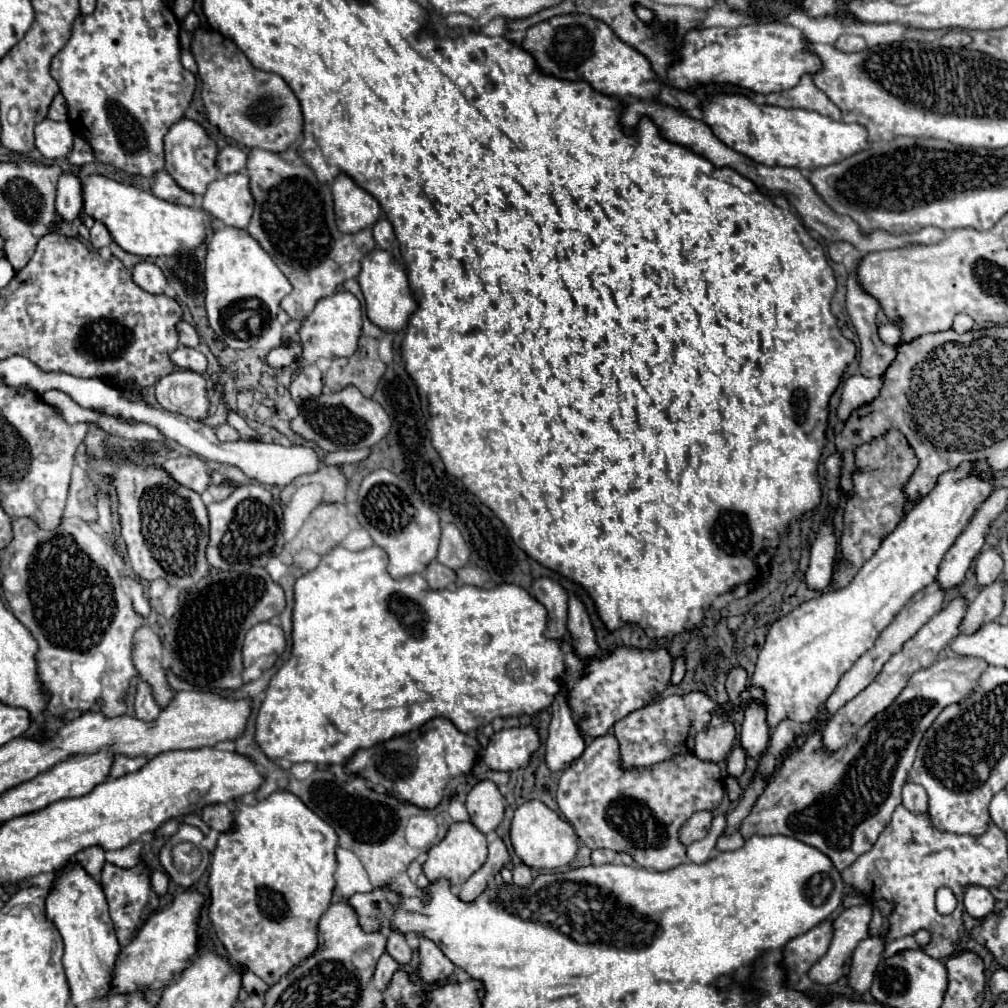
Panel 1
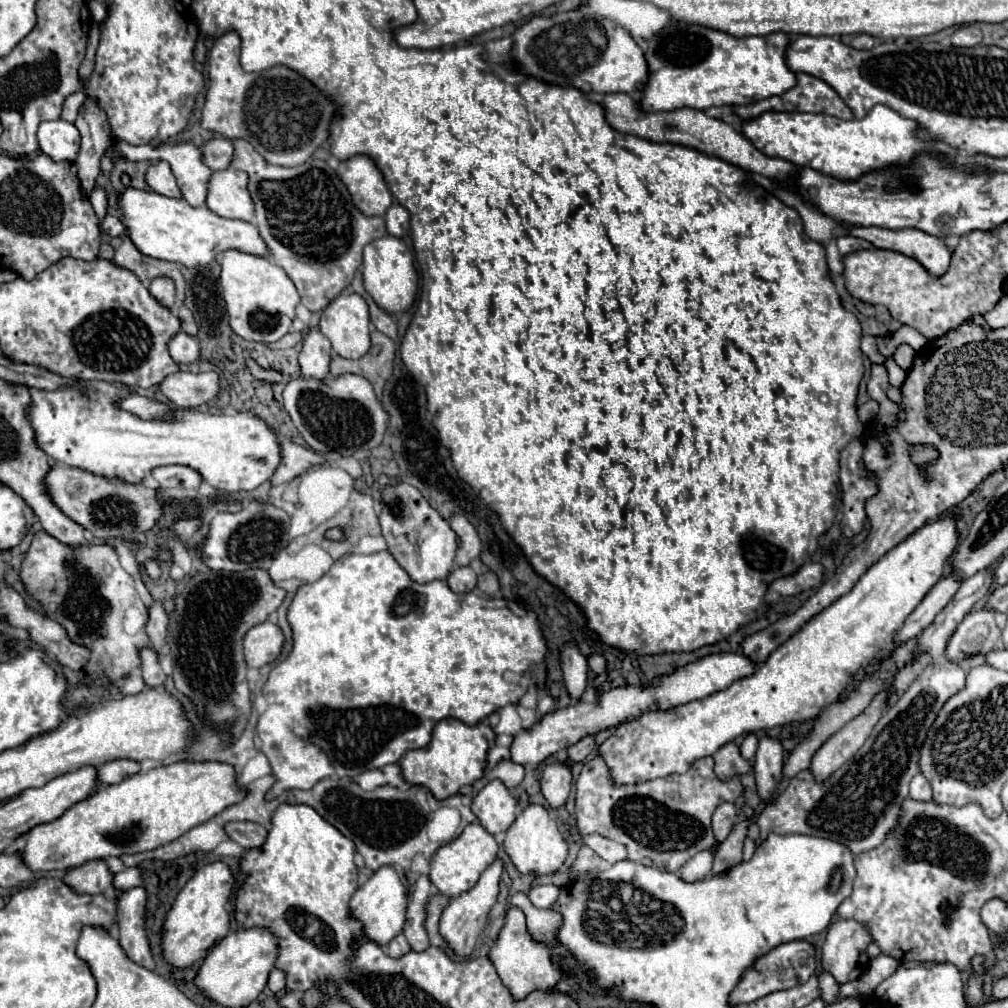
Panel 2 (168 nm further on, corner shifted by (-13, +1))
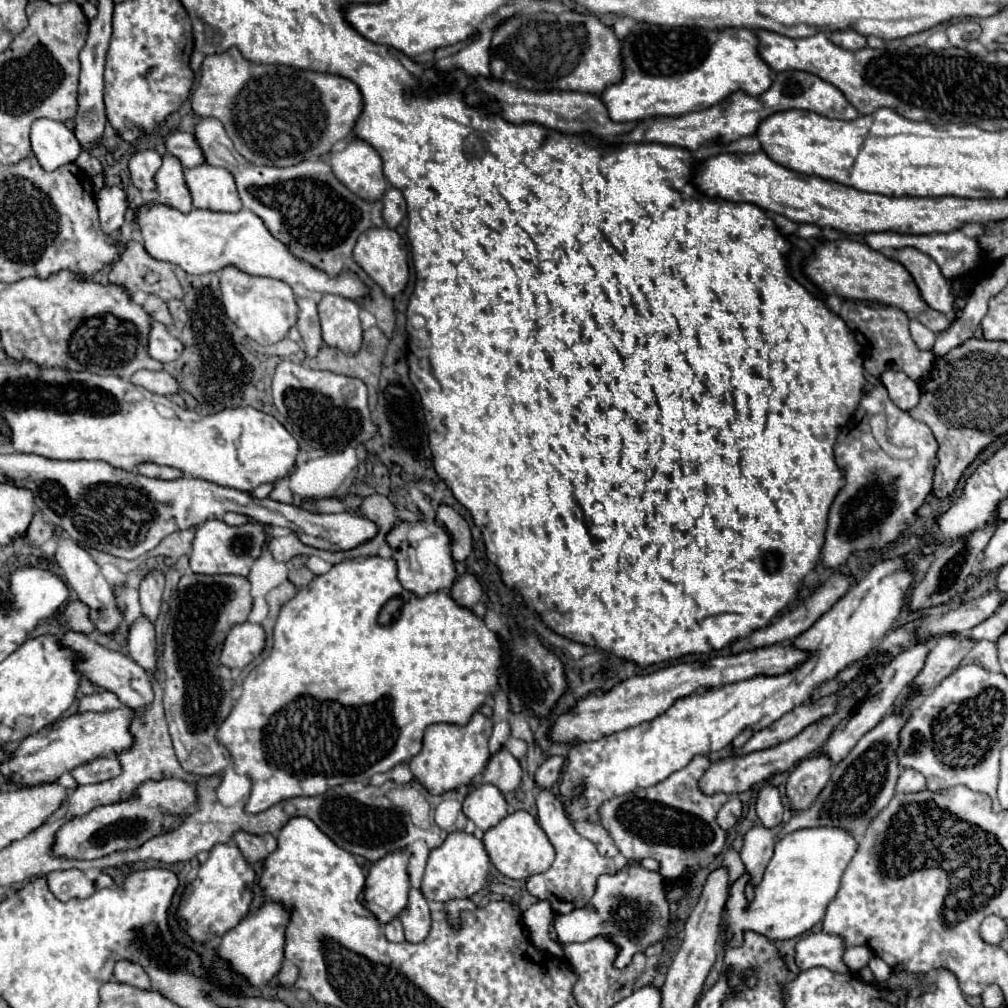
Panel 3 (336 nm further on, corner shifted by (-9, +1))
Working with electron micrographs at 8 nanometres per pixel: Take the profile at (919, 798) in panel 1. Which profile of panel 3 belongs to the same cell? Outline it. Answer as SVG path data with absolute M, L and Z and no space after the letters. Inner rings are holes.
M902 769L900 777L898 777L896 791L900 791L900 793L914 793L914 791L922 791L922 789L926 789L924 775L914 771L914 769Z

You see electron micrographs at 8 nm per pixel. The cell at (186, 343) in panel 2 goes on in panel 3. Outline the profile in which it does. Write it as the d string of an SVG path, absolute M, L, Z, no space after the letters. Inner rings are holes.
M154 321L150 325L150 335L148 335L148 355L160 363L168 363L178 359L182 353L182 343L168 333L162 323Z

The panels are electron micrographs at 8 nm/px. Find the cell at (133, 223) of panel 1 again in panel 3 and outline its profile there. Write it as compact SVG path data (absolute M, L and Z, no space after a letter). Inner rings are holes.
M166 205L140 207L136 223L144 237L146 251L160 261L176 263L190 275L204 275L224 267L236 267L248 275L280 279L288 285L304 285L314 293L334 293L346 299L360 301L370 295L370 289L352 271L342 271L330 277L326 271L298 259L282 241L278 241L264 225L264 221L250 209L236 213L220 213L210 209L192 209L190 213L174 211Z

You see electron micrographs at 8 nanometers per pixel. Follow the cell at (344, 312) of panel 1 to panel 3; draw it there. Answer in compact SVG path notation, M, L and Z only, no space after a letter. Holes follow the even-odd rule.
M326 293L318 303L318 313L324 343L354 355L362 343L362 327L358 319L360 305L352 299Z

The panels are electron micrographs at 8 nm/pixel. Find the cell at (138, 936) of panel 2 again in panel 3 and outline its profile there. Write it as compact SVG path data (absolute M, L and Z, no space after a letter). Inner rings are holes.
M118 963L114 969L114 979L118 983L126 983L132 985L140 991L148 991L150 989L150 979L144 973L142 967L138 967L136 963Z

